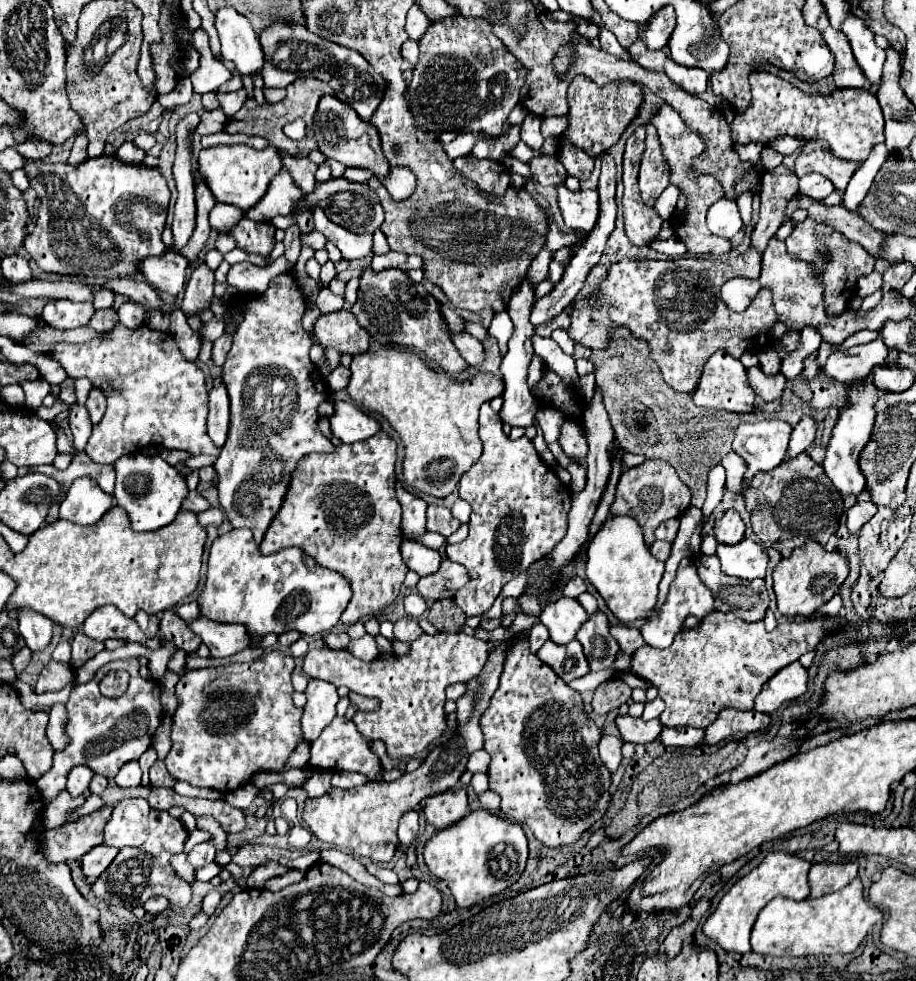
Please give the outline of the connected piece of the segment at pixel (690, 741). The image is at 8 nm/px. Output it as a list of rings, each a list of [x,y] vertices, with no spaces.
[[[665,727],[661,733],[661,743],[673,745],[673,747],[699,747],[699,745],[703,745],[703,737],[705,737],[703,729],[695,729],[695,727],[671,729],[671,727]]]

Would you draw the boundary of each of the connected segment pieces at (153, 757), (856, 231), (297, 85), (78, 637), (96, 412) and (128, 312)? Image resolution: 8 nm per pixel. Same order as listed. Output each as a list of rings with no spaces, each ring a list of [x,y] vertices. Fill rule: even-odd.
[[[147,749],[147,753],[145,753],[143,757],[139,757],[139,765],[141,765],[141,771],[143,771],[143,781],[141,781],[141,783],[149,785],[149,777],[147,777],[147,773],[149,773],[149,767],[151,767],[155,761],[157,761],[157,753],[155,753],[155,749]]]
[[[795,195],[795,199],[797,199],[799,207],[809,213],[809,219],[831,225],[835,231],[843,233],[849,241],[859,243],[873,257],[879,257],[877,251],[879,251],[879,245],[885,235],[881,231],[875,231],[871,225],[867,225],[867,221],[863,221],[857,213],[847,211],[843,205],[827,207],[825,203],[819,203],[819,201],[815,201],[811,197],[803,197],[803,195]]]
[[[312,76],[299,77],[295,83],[291,83],[287,87],[287,97],[281,101],[281,103],[265,103],[265,105],[259,105],[255,99],[247,99],[245,105],[233,115],[229,117],[229,123],[225,127],[227,133],[247,133],[247,135],[259,135],[259,137],[265,137],[271,145],[275,145],[277,149],[283,149],[283,151],[289,151],[293,157],[307,157],[309,151],[317,149],[317,141],[315,141],[315,135],[311,133],[311,123],[313,123],[313,115],[317,111],[317,103],[323,95],[333,95],[333,89],[331,85],[319,81],[319,79],[313,79]],[[295,119],[305,119],[307,123],[307,135],[301,139],[301,141],[291,141],[283,135],[283,127],[289,123],[289,121],[295,121]]]
[[[81,631],[73,633],[73,637],[69,639],[69,643],[71,643],[71,649],[73,649],[73,655],[71,655],[71,665],[73,667],[83,665],[87,659],[91,659],[93,655],[97,655],[103,649],[103,643],[87,639]]]
[[[91,389],[87,403],[85,403],[89,417],[91,417],[91,425],[97,425],[105,413],[105,395],[101,389]]]
[[[123,303],[119,309],[117,309],[117,317],[119,317],[119,323],[123,323],[125,327],[139,327],[139,323],[143,323],[145,319],[145,311],[141,305],[135,305],[135,303]]]

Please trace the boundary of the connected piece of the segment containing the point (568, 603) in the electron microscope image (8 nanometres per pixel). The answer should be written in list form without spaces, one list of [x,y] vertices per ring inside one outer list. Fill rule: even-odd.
[[[559,597],[551,605],[547,605],[539,615],[539,621],[549,629],[551,641],[561,645],[569,643],[575,637],[581,623],[585,623],[587,619],[589,615],[579,605],[579,601],[567,597]]]

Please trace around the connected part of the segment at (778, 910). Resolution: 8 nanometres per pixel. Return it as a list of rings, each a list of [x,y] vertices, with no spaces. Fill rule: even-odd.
[[[859,877],[853,879],[841,891],[819,899],[783,899],[775,897],[767,907],[761,909],[753,931],[751,947],[759,955],[771,957],[805,957],[805,955],[833,955],[853,953],[871,927],[883,919],[883,913],[863,897]]]

